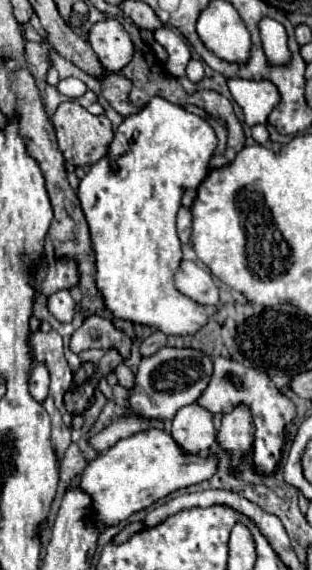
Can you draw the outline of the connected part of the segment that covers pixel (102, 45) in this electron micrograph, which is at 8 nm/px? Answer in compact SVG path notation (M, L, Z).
M117 19L95 23L89 33L89 45L93 47L101 65L109 71L123 69L133 57L133 43Z

